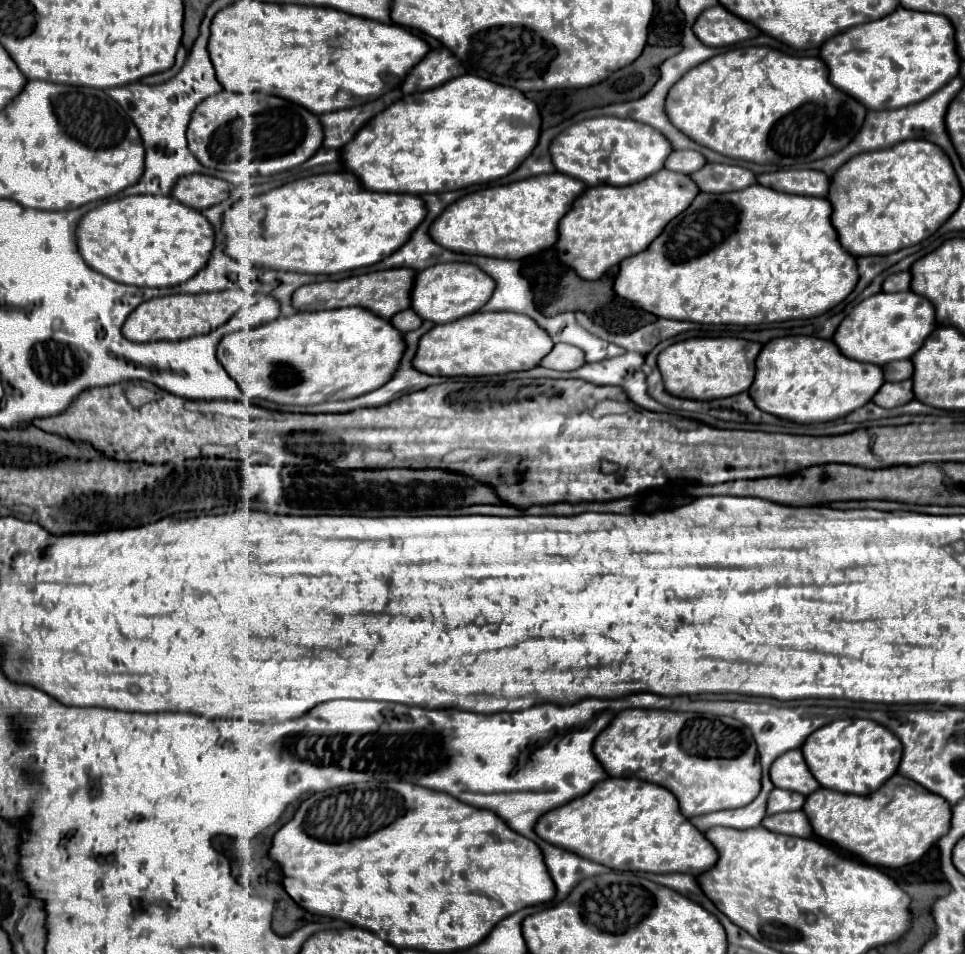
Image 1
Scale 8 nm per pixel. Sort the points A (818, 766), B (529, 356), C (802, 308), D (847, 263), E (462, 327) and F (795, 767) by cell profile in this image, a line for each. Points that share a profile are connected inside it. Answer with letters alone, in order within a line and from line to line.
A
B E
C D
F

